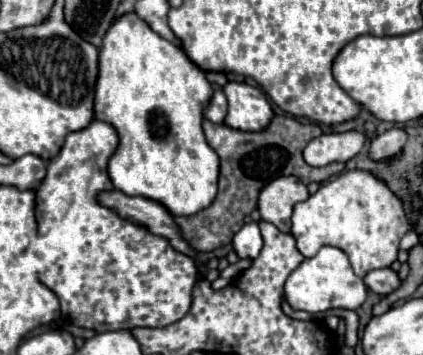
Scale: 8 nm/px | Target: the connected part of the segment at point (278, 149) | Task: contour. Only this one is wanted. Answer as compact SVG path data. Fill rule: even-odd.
M276 115L272 123L258 133L248 131L236 131L228 125L216 125L210 121L204 121L204 133L208 145L218 153L220 157L220 183L218 183L218 195L214 203L192 215L192 217L176 217L174 223L180 229L180 235L188 245L198 251L214 251L218 247L230 245L234 233L244 225L244 217L250 215L256 209L258 193L276 177L294 175L304 185L316 181L322 183L334 175L338 175L344 169L344 163L332 163L328 167L310 167L302 159L302 151L314 137L322 135L320 127L314 123L300 123L294 117L282 117Z

